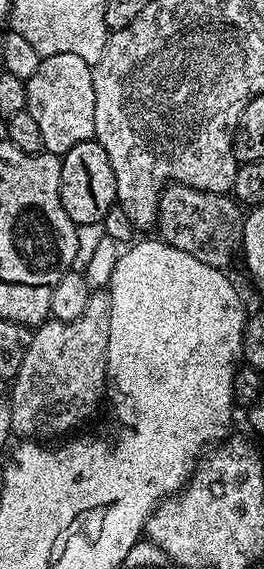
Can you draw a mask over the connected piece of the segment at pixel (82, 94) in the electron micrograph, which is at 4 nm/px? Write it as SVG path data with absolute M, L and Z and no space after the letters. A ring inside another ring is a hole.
M59 53L43 57L38 71L26 80L27 109L41 129L44 150L64 155L75 144L89 142L95 137L95 95L91 63L80 56Z

